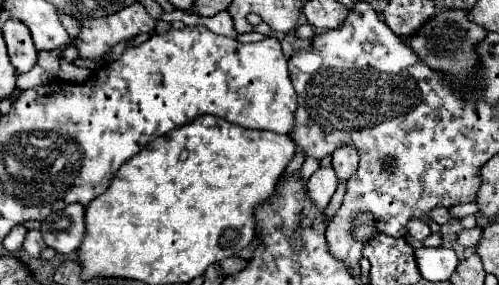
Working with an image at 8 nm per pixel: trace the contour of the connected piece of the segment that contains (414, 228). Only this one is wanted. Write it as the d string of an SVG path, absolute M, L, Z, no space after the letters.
M410 220L408 230L410 230L410 236L412 236L412 238L416 238L416 240L420 240L420 242L424 242L424 240L426 240L426 238L432 234L430 226L426 226L424 222L420 224L418 220Z

